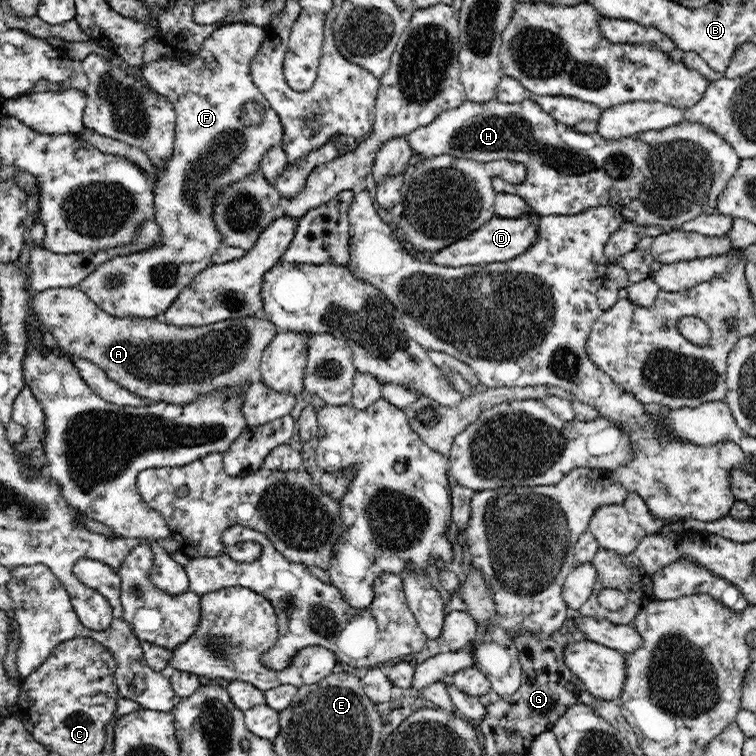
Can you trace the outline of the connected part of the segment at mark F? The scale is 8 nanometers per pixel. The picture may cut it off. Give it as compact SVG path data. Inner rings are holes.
M242 22L224 24L209 35L196 53L196 58L189 64L181 63L179 58L172 55L141 67L143 80L155 93L168 99L177 114L174 152L162 166L156 167L156 184L153 186L154 219L162 231L163 240L154 249L120 256L99 264L94 272L78 284L78 288L104 312L120 318L161 317L182 289L186 288L197 274L213 264L212 256L224 244L214 223L216 196L233 183L257 172L264 154L281 145L284 136L280 117L270 107L251 75L252 60L264 39L263 27ZM108 278L119 278L119 281L115 285L108 285Z

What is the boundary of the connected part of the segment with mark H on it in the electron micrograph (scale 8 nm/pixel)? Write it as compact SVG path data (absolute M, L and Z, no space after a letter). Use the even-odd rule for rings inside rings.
M466 99L459 108L440 113L431 124L418 128L407 136L410 149L416 156L432 158L441 155L464 157L483 163L496 160L513 160L526 167L526 180L522 184L509 184L496 177L493 188L497 193L515 194L526 203L531 212L540 215L572 215L596 208L610 206L628 222L638 226L661 226L664 233L676 231L684 222L708 212L712 214L717 198L727 183L738 173L740 160L734 148L720 134L698 122L682 122L669 128L641 132L640 135L621 140L606 140L598 132L580 133L576 128L560 124L550 114L540 109L533 100L518 104L502 104L492 99L475 103Z

